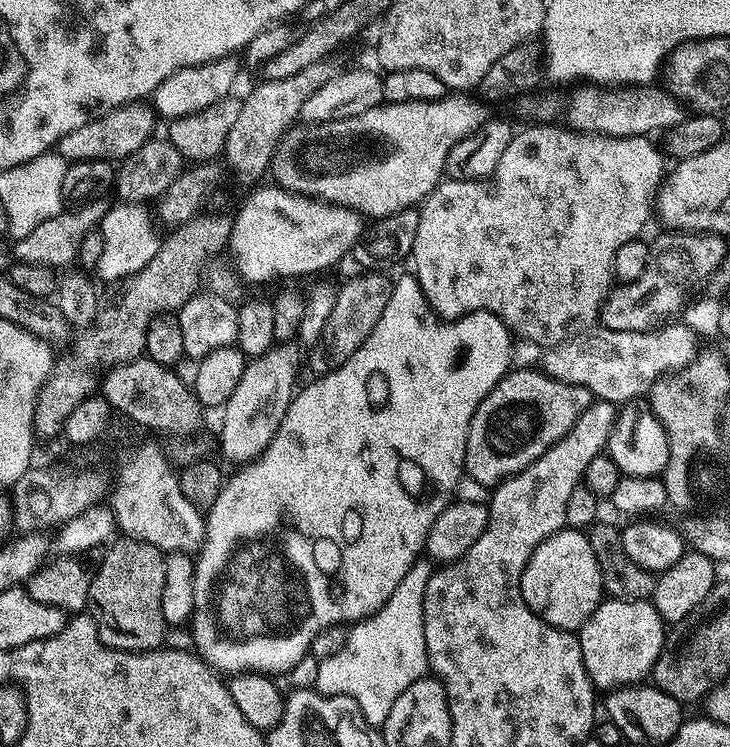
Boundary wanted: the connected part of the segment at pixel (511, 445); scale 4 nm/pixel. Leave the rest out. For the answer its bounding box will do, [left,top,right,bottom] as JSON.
[465,368,594,486]

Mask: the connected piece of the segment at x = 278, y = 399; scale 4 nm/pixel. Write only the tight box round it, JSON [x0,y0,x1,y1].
[220,342,301,466]

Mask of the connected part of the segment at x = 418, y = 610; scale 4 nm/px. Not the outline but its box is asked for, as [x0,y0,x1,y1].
[342,559,433,726]

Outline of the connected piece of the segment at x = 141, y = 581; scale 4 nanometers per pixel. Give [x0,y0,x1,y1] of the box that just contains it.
[88,538,165,652]

